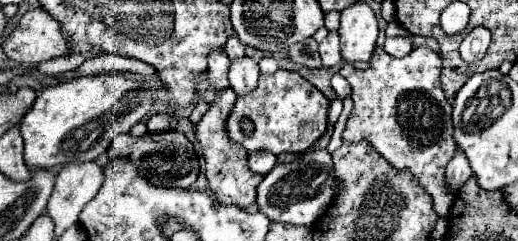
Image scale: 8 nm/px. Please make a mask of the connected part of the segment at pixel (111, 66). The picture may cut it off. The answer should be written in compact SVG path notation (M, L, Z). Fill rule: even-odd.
M104 54L92 60L86 60L76 72L64 72L58 80L64 78L74 78L74 76L88 76L88 74L98 74L98 72L132 72L138 76L150 76L154 74L154 68L142 60L134 60L134 58L124 58L118 54Z

